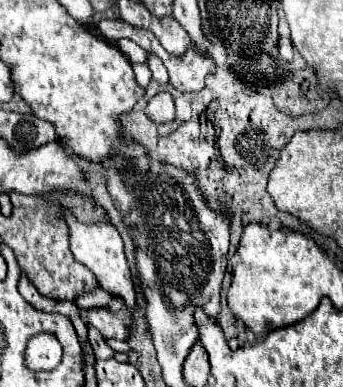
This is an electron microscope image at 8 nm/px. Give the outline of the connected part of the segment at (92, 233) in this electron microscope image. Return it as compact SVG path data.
M66 218L68 226L70 226L70 250L74 254L74 258L84 264L88 270L92 270L98 278L98 282L102 284L104 290L120 294L124 298L124 302L128 308L136 306L136 292L134 292L134 284L132 284L132 274L124 256L124 244L122 238L118 234L118 230L112 224L94 224L94 226L86 226L76 222L74 218Z

